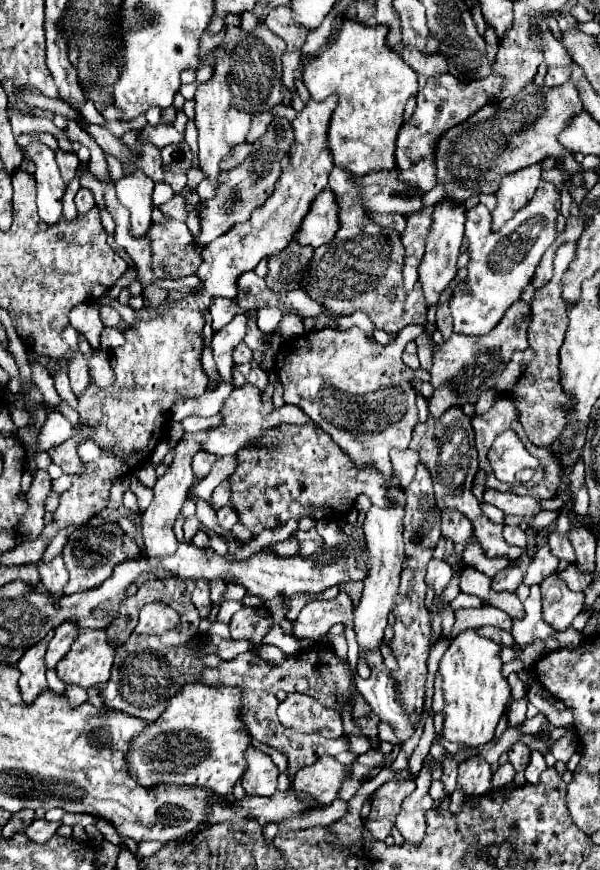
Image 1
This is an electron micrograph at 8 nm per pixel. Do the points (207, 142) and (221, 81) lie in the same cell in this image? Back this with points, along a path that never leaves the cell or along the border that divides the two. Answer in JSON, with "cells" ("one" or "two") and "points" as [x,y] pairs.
{"cells":"one","points":[[211,141]]}

